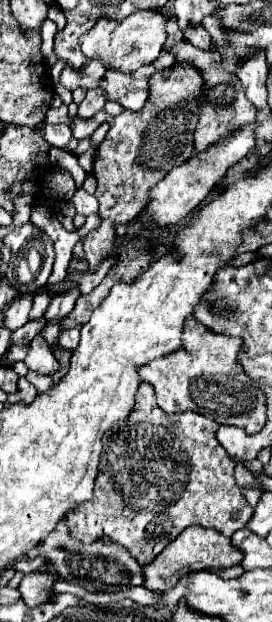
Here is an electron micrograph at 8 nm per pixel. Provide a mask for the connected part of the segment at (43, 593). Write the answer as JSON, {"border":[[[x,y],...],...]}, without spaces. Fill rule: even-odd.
{"border":[[[44,568],[42,572],[34,572],[34,574],[26,574],[20,582],[20,592],[22,592],[22,600],[28,606],[38,606],[42,602],[52,600],[52,584],[54,584],[56,574],[50,568]]]}

